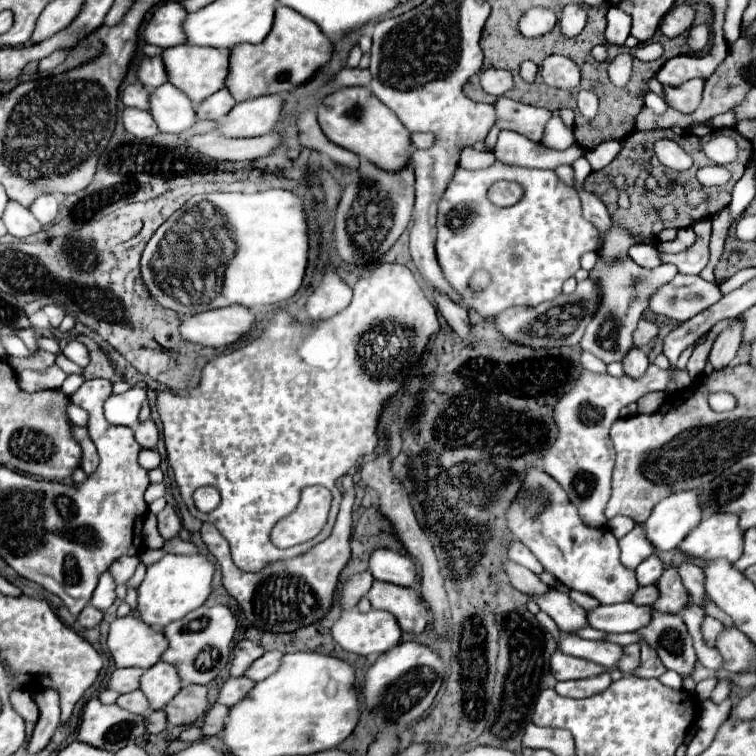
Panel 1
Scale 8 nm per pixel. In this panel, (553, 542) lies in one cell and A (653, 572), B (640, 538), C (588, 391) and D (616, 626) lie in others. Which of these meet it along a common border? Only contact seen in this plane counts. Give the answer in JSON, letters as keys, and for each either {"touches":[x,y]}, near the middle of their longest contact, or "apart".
{"A":{"touches":[636,577]},"B":{"touches":[620,558]},"C":{"touches":[569,499]},"D":{"touches":[614,603]}}

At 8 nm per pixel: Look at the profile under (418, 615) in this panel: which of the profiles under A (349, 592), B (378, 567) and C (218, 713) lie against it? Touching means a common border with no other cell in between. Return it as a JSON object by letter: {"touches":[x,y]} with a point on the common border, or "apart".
{"A":{"touches":[369,588]},"B":{"touches":[397,584]},"C":"apart"}

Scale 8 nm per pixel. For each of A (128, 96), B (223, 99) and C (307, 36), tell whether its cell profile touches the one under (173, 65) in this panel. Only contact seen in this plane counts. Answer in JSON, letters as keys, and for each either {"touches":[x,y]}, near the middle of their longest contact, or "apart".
{"A":"apart","B":{"touches":[210,96]},"C":{"touches":[228,68]}}

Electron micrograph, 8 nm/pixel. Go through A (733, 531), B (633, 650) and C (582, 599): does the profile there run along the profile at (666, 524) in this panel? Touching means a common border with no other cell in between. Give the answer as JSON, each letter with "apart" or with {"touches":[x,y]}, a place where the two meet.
{"A":{"touches":[689,532]},"B":"apart","C":"apart"}

